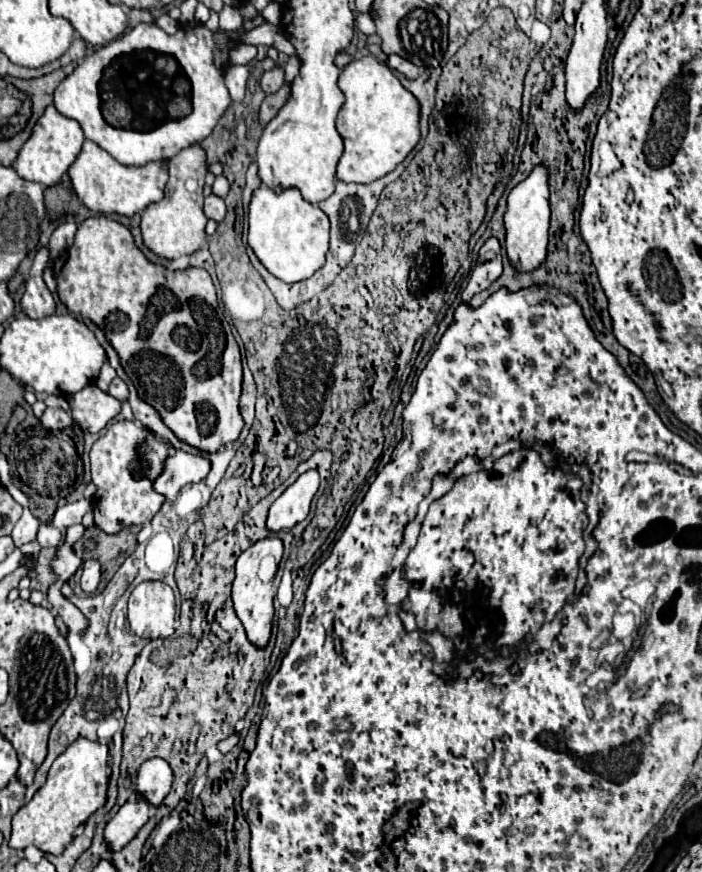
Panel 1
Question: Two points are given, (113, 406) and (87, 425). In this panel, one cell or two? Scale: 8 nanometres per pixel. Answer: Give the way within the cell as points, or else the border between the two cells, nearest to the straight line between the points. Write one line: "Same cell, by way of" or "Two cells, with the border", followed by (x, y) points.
Same cell, by way of (101, 419)

